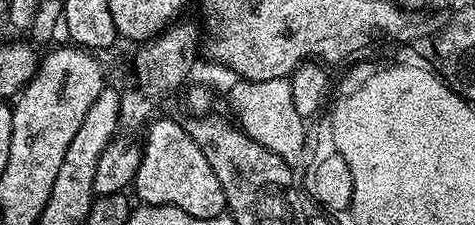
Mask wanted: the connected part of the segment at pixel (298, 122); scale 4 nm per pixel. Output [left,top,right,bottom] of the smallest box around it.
[229,77,309,166]

